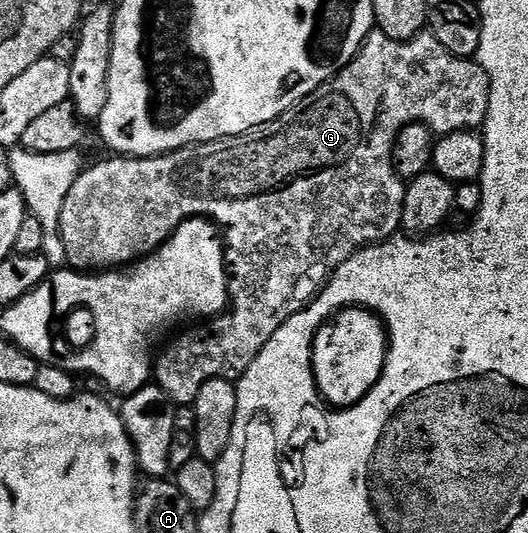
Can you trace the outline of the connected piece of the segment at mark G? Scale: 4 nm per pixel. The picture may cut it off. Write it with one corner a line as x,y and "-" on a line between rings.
373,32
364,40
363,47
359,49
357,56
344,70
339,71
321,88
317,88
312,94
305,96
293,108
289,108
281,117
269,124
258,126
256,130
251,130
247,134
222,138
216,142
203,142
199,146
186,146
183,150
158,154
152,158
111,156
108,162
99,162
96,166
88,165
76,180
75,186
69,188
69,196
65,196
65,208
61,208
59,235
65,244
67,261
80,272
106,272
112,268
123,268
128,264
134,264
140,258
146,258
148,254
163,245
179,225
191,218
205,218
214,222
216,227
221,228
222,237
225,239
229,309
210,319
206,324
196,325
199,326
196,330
184,329
182,331
184,334
180,338
172,337
158,351
153,362
154,385
160,386
176,407
190,407
197,400
197,392
201,392
201,384
205,384
205,380
213,380
214,378
235,380
240,374
244,374
249,368
249,364
253,364
253,360
257,360
261,348
265,348
265,344
269,344
269,340
273,340
273,332
277,332
277,328
281,328
281,324
285,324
285,320
289,320
294,314
301,312
304,306
327,285
335,269
341,264
345,264
345,260
349,260
349,256
353,256
357,251
363,250
367,246
376,246
378,242
386,242
387,239
396,237
400,233
403,225
403,205
407,188
404,179
395,175
391,159
393,144
397,140
397,132
401,132
401,128
405,128
410,122
420,122
422,126
427,126
439,136
452,134
458,130
478,131
487,121
490,95
491,81
478,61
450,54
430,32
418,34
417,37
410,38
408,42
398,42
384,34

